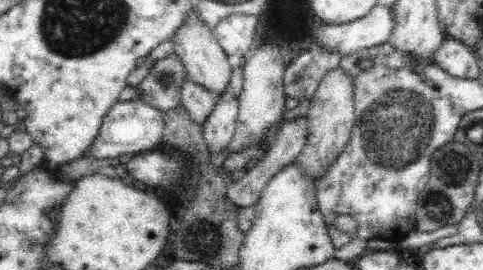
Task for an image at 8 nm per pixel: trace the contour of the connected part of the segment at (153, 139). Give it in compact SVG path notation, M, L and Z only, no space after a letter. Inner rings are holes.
M132 99L116 101L102 117L98 133L94 136L91 146L85 149L82 156L96 159L110 159L125 153L139 154L157 149L164 133L163 111L148 105L145 101Z

